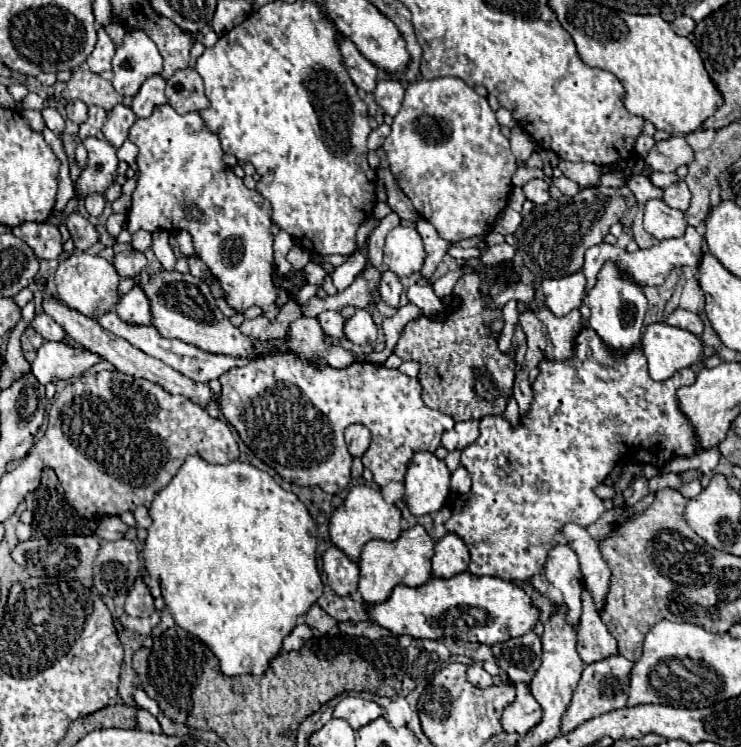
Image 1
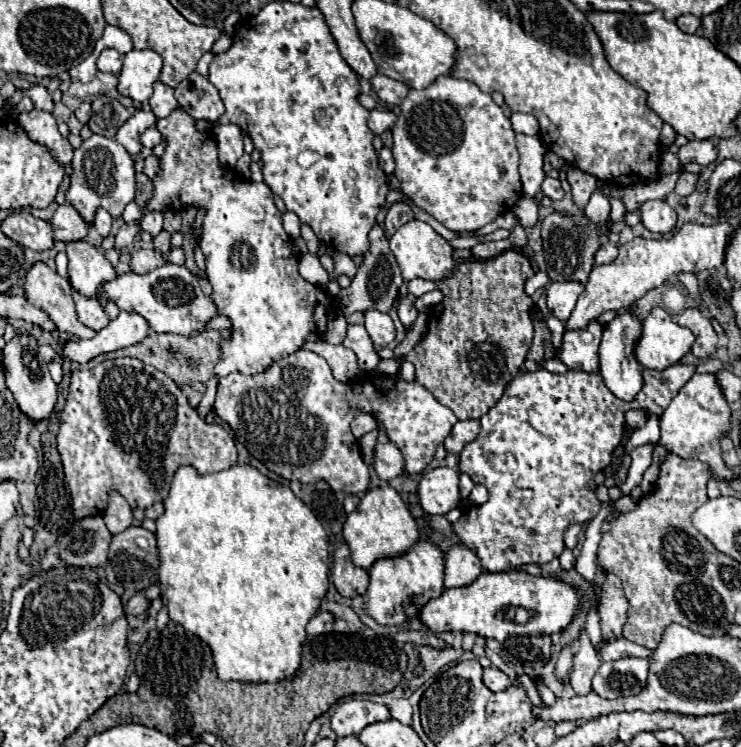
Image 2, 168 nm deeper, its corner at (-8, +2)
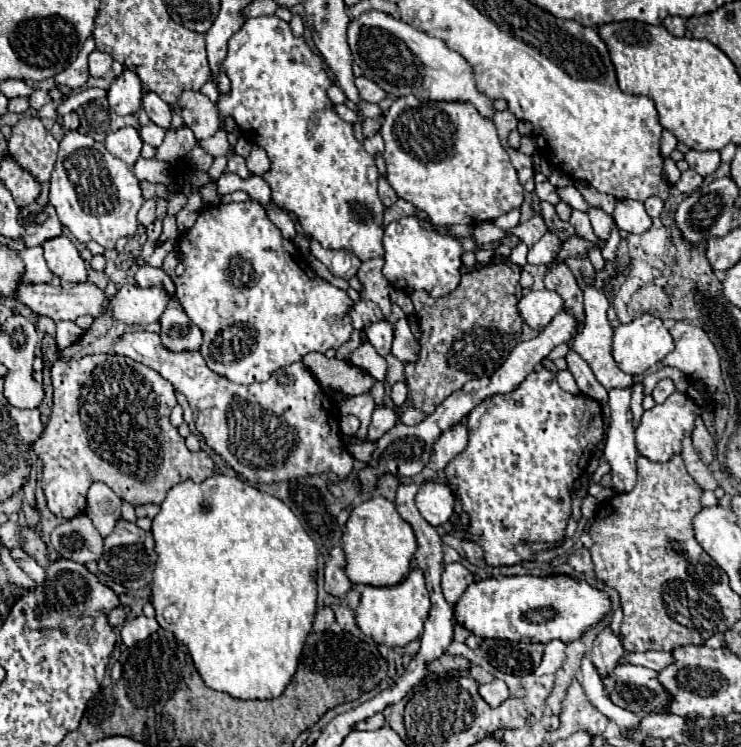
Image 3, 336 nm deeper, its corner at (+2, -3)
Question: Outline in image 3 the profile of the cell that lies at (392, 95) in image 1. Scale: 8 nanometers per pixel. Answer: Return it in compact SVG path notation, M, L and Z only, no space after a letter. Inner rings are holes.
M364 76L356 78L356 88L358 88L360 98L366 100L366 102L380 102L380 100L386 98L386 92L382 88L378 88L372 80L364 78Z

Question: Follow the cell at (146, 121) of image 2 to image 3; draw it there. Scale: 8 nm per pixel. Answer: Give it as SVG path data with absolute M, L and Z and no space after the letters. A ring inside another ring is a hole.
M120 128L116 132L110 132L106 136L106 150L110 154L114 154L116 158L124 160L128 166L132 166L138 158L140 158L140 150L142 150L142 138L138 134L138 130L134 128Z

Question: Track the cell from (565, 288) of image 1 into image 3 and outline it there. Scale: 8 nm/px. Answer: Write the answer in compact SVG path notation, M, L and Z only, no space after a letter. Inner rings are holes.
M530 290L518 302L518 312L524 324L532 330L542 330L562 310L562 298L550 290Z

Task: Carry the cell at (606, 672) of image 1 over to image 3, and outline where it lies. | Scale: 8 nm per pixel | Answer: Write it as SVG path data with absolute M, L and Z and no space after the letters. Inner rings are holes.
M620 664L602 682L610 700L620 708L626 708L634 714L668 712L672 696L660 684L658 672L650 668L634 666L634 664Z

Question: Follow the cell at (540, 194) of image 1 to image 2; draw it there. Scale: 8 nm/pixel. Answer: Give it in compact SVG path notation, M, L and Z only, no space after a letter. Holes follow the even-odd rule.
M546 177L544 183L542 183L542 193L546 197L550 197L552 201L560 201L564 197L564 191L560 187L560 181L558 179L552 179L552 177Z

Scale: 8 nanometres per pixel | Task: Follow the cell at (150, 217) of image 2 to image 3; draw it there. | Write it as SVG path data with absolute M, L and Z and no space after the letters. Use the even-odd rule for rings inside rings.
M152 198L152 200L146 200L146 202L142 204L142 208L140 208L140 212L138 212L138 222L140 222L142 226L148 226L148 224L154 222L154 218L156 218L156 200Z

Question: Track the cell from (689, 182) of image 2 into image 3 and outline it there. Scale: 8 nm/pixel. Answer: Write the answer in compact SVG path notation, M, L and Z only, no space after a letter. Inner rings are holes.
M686 170L686 172L682 172L682 178L680 178L680 182L676 184L676 188L678 188L680 192L684 192L684 194L690 194L690 192L694 192L698 186L702 186L702 182L704 182L704 178L702 178L698 172Z

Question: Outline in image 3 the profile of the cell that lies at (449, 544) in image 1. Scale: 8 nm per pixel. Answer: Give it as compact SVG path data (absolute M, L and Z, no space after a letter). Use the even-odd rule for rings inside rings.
M460 562L446 564L442 572L442 592L450 604L456 604L464 590L474 582L474 574Z

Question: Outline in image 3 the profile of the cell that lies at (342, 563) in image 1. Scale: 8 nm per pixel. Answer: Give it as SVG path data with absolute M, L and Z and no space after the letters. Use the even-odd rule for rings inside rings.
M334 548L330 552L330 558L328 558L326 570L324 570L324 574L326 574L324 588L328 594L332 594L336 598L344 598L344 594L352 588L352 582L348 580L344 568L346 568L346 556L344 556L342 548Z

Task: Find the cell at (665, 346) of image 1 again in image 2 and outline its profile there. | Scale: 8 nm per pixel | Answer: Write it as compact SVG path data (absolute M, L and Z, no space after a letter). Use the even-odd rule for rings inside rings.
M662 309L652 313L642 323L642 337L636 345L636 359L642 367L664 371L692 351L696 337L690 329L680 327Z

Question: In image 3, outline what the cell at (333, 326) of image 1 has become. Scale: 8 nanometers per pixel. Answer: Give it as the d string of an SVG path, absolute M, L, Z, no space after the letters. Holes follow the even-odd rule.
M360 344L358 350L354 350L350 364L364 370L366 374L370 374L374 380L384 382L386 374L388 374L388 362L374 350L372 344Z

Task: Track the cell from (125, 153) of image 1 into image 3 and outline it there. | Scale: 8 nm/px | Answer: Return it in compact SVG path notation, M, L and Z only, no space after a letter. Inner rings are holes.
M148 124L148 126L144 126L144 128L140 130L142 140L144 140L146 144L156 146L156 148L162 144L164 134L166 134L166 130L164 130L164 128L160 128L160 126L156 126L156 124Z

